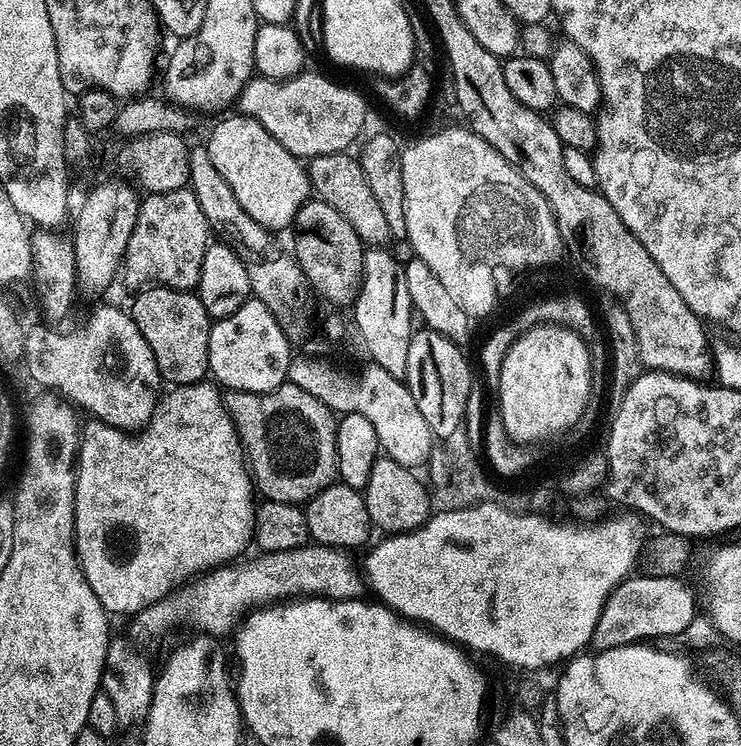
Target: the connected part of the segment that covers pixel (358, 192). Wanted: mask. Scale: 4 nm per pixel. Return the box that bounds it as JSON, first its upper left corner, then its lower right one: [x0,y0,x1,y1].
[307,151,393,246]

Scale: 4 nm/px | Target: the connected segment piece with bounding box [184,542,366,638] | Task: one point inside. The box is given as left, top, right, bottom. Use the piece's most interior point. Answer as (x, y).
(216, 605)

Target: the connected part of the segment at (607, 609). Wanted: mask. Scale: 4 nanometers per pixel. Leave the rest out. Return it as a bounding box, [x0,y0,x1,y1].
[591,575,698,651]

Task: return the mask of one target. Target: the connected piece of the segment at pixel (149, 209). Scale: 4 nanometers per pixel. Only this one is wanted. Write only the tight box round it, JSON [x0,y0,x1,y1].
[126,187,209,289]

